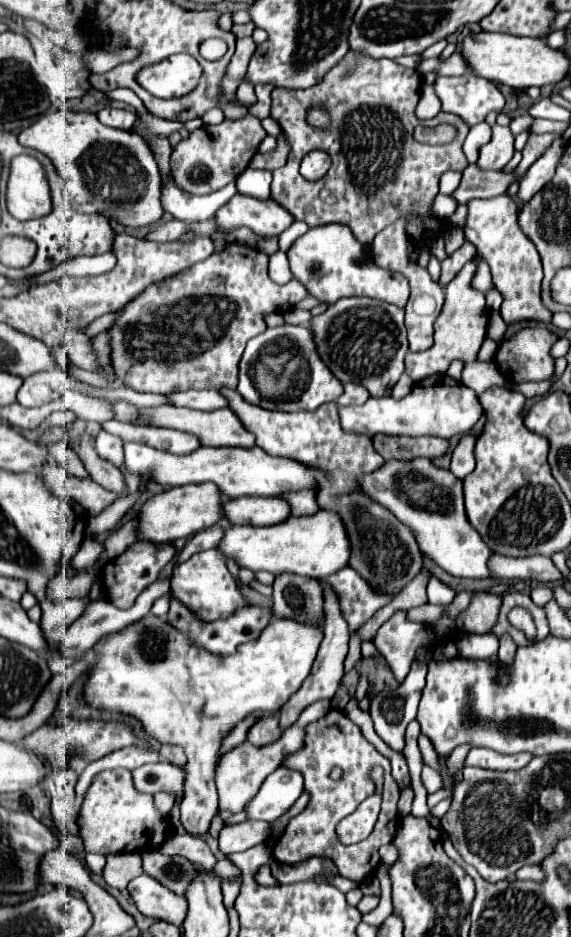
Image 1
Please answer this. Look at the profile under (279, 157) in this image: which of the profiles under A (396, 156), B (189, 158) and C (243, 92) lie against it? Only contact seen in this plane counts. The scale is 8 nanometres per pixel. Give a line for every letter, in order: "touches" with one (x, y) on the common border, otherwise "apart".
A: touches (288, 152)
B: touches (251, 158)
C: apart

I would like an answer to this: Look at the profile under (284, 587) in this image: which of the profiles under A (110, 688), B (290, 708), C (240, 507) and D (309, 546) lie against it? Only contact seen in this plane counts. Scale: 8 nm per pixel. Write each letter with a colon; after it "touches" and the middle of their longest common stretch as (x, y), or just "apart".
A: touches (298, 621)
B: touches (322, 606)
C: apart
D: touches (297, 574)

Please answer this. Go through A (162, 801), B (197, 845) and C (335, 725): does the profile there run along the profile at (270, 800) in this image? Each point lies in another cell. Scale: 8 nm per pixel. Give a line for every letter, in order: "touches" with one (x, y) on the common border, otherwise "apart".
A: apart
B: apart
C: touches (296, 771)

